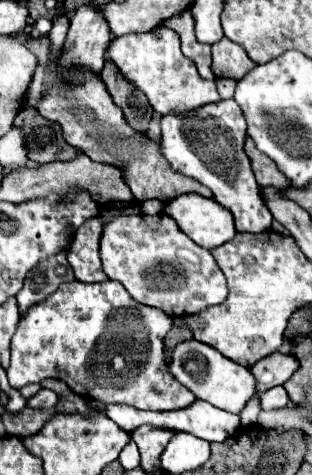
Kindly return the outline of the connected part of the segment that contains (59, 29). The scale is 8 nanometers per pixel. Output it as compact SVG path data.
M62 16L62 18L56 18L56 20L54 20L54 26L52 26L50 34L48 34L50 40L52 40L52 48L56 48L56 46L64 46L68 28L70 28L70 20L68 20L68 16Z

